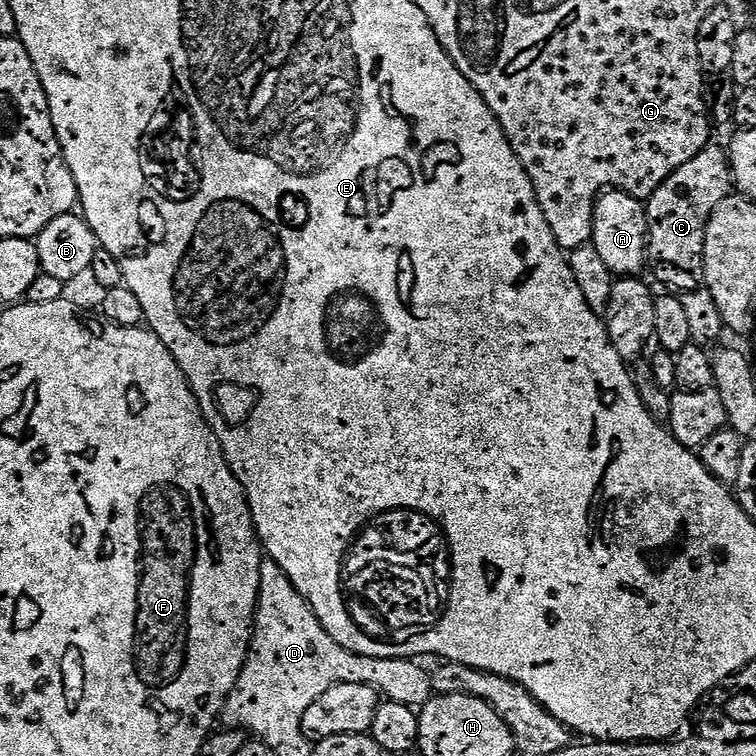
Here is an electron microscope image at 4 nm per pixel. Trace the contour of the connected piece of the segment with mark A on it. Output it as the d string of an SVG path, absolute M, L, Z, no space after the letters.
M601 192L594 206L592 245L598 254L602 254L602 262L606 262L613 277L639 277L640 271L645 271L648 259L648 213L645 201L635 200L625 192Z

